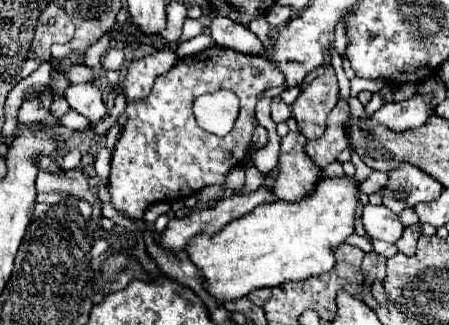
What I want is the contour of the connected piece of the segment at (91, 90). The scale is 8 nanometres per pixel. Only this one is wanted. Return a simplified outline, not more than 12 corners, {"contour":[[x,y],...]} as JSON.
{"contour":[[94,83],[70,85],[64,97],[92,125],[106,115]]}

